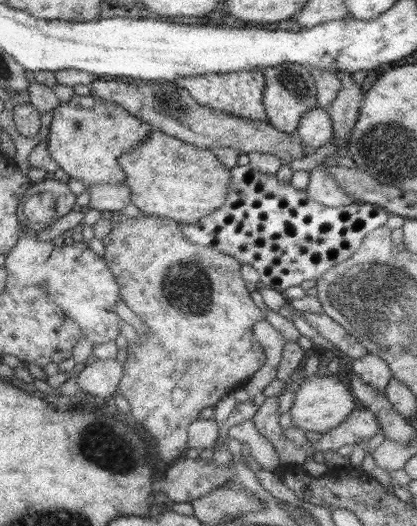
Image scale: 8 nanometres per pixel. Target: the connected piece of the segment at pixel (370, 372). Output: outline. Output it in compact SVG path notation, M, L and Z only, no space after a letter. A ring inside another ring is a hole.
M368 352L353 361L351 370L353 374L361 377L362 382L371 385L382 396L386 396L387 385L393 378L387 361Z

